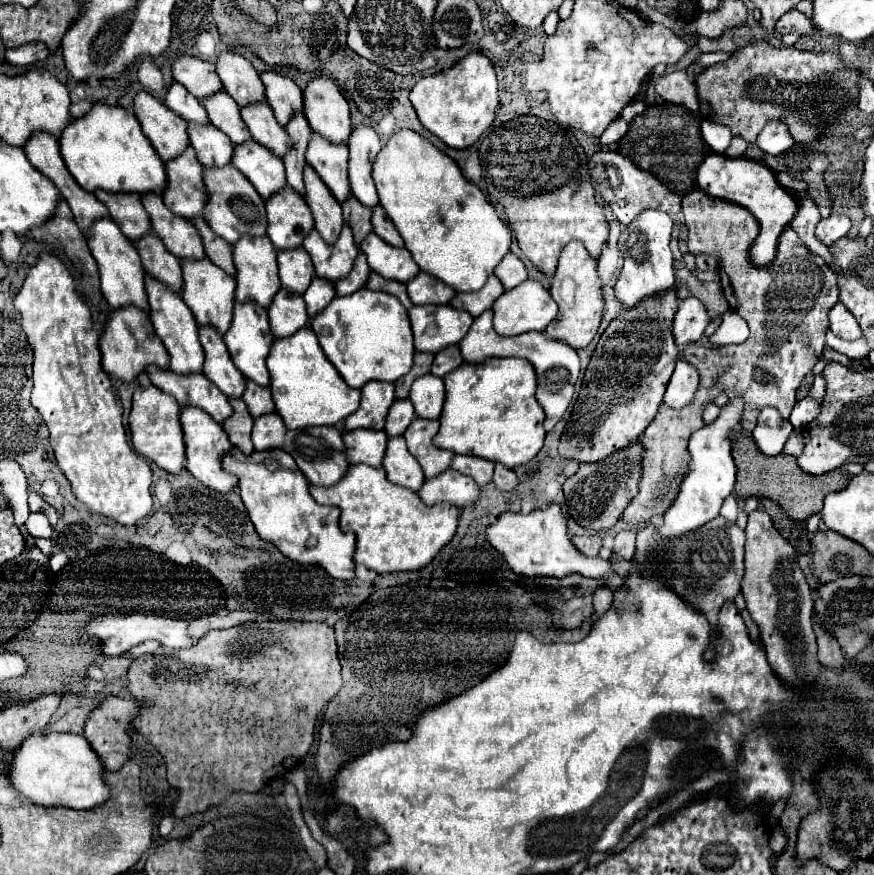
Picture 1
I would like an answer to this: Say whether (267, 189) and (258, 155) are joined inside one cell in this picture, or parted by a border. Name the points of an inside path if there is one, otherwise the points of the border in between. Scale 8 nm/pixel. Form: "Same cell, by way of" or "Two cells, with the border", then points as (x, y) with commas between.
Same cell, by way of (251, 171)

